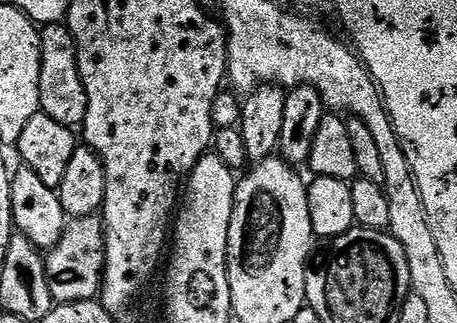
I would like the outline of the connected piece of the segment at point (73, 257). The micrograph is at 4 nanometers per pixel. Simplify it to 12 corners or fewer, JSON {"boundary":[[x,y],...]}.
{"boundary":[[102,217],[71,218],[46,251],[56,303],[98,299]]}

